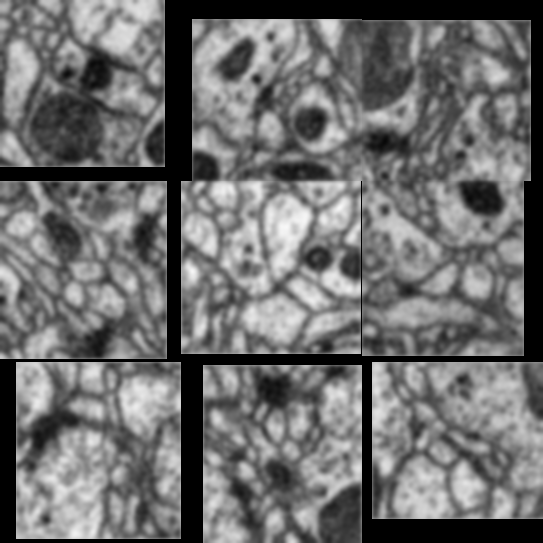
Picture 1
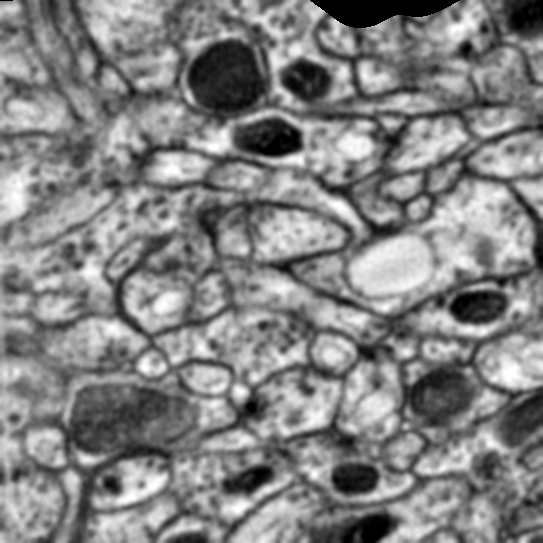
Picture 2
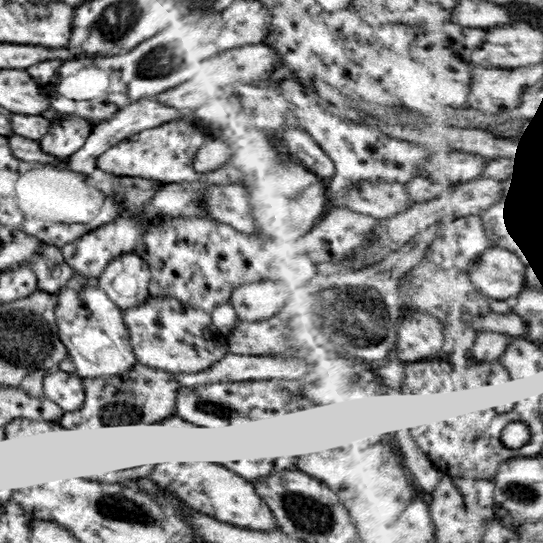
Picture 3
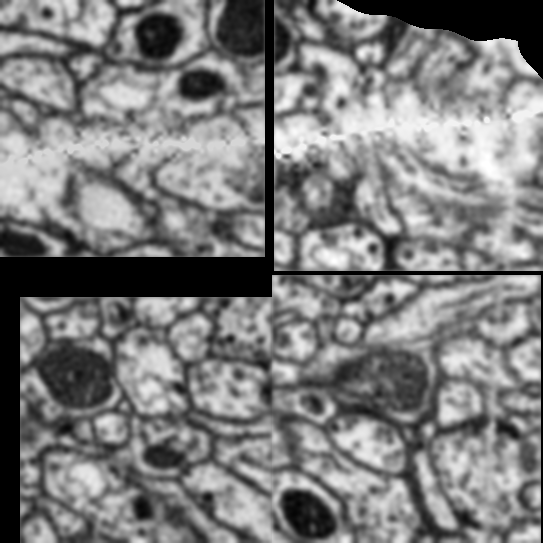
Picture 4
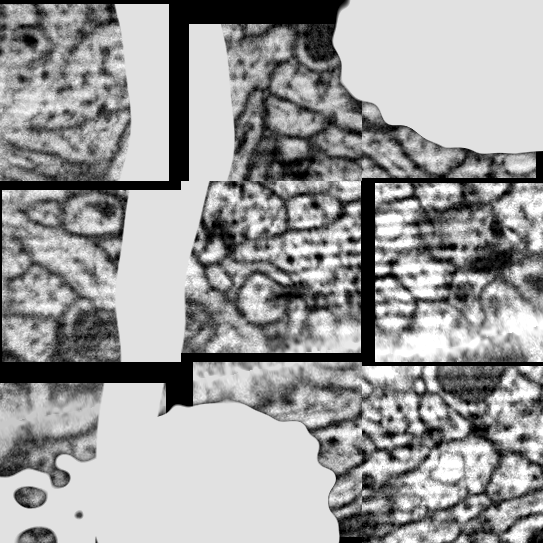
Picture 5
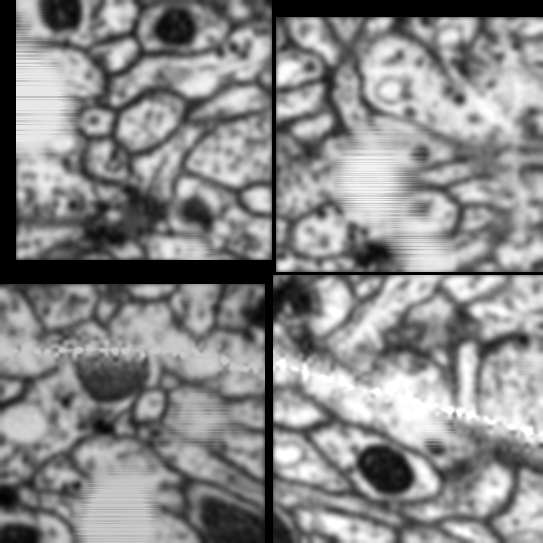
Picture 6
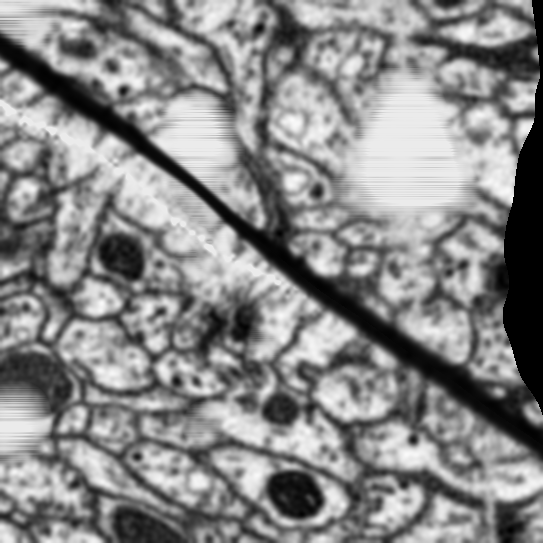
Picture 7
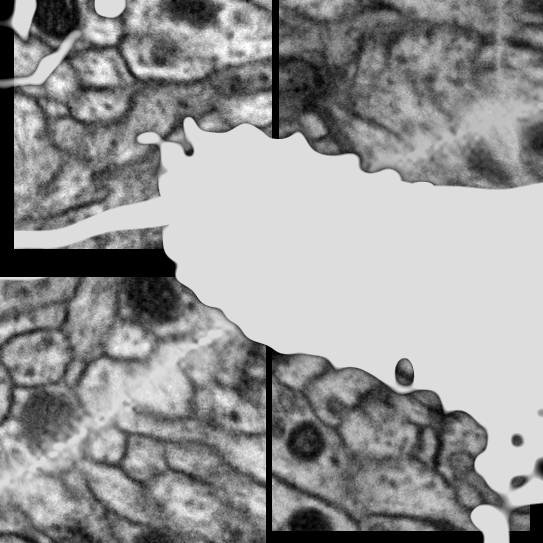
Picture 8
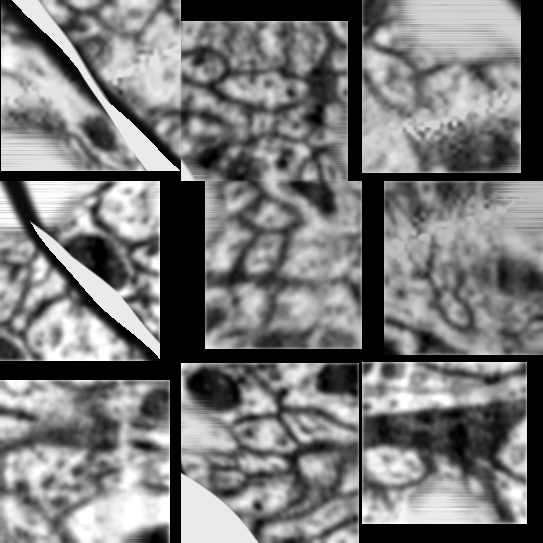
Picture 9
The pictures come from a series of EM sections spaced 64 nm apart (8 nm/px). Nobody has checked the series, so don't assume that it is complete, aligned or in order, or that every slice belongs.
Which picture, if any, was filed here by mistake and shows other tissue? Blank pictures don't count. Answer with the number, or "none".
1

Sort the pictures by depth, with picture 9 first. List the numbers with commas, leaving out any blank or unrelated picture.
9, 8, 7, 6, 5, 4, 3, 2

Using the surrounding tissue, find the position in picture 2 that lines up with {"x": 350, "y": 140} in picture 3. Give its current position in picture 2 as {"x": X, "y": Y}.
{"x": 87, "y": 244}

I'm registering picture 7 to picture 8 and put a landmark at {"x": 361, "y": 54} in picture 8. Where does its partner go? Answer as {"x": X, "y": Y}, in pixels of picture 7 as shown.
{"x": 266, "y": 76}

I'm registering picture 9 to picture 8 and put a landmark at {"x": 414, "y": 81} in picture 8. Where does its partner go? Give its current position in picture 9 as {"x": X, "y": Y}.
{"x": 26, "y": 490}

